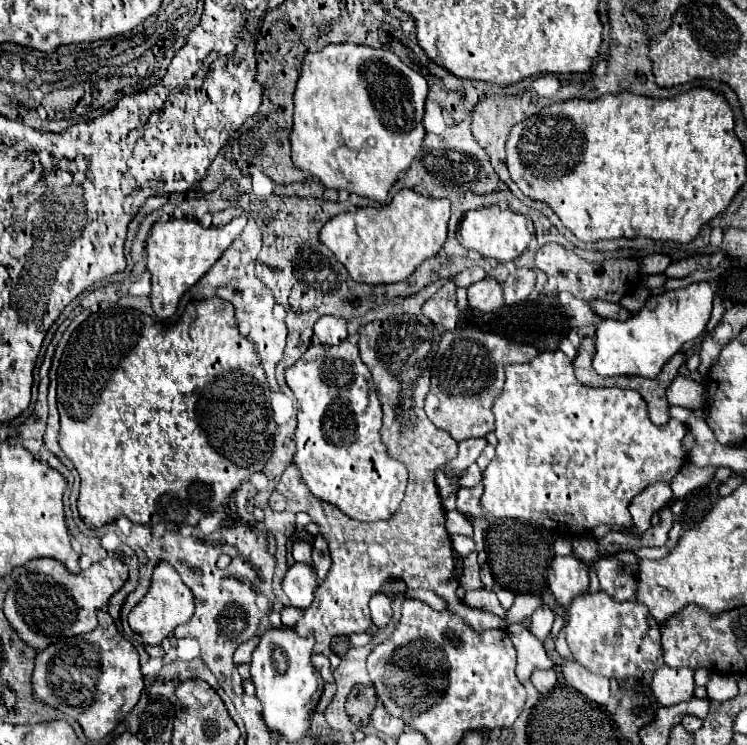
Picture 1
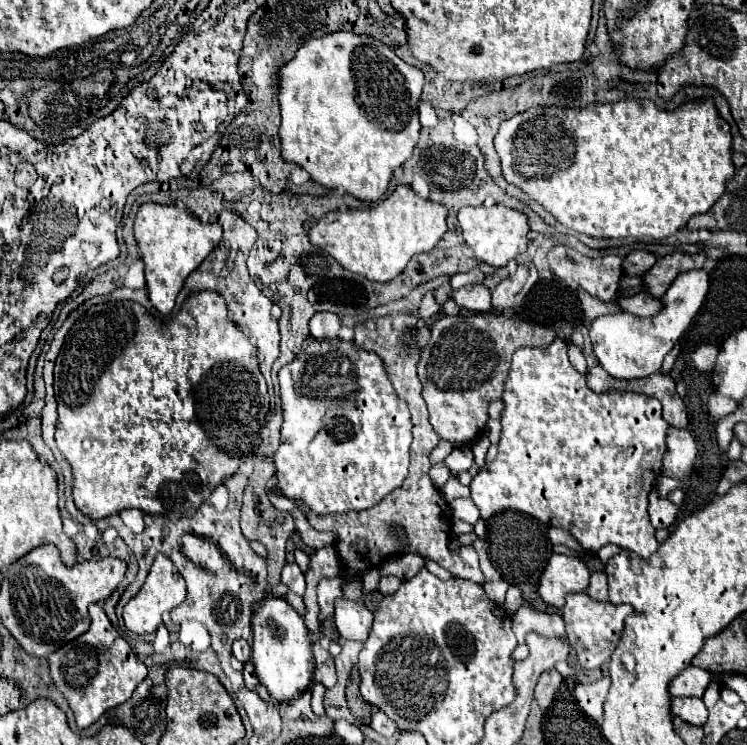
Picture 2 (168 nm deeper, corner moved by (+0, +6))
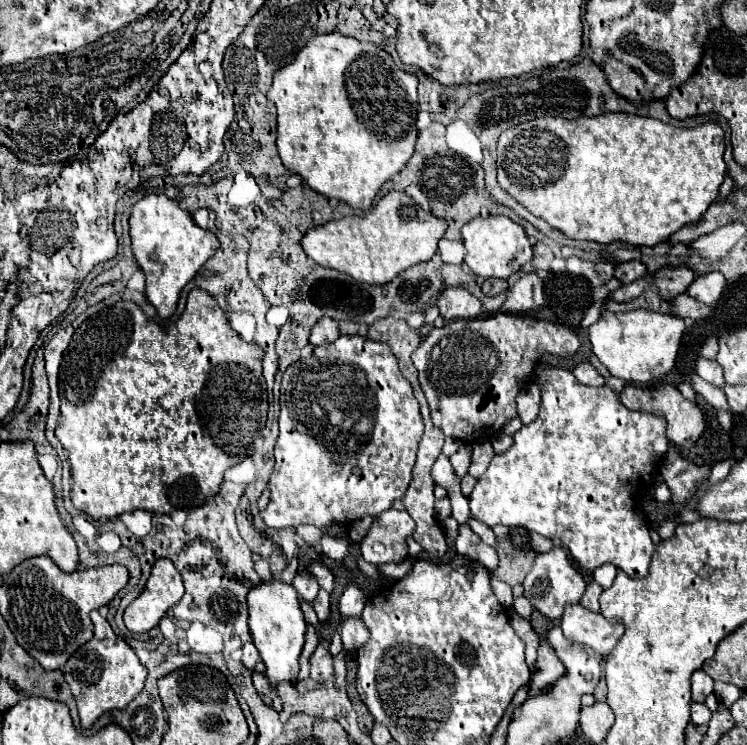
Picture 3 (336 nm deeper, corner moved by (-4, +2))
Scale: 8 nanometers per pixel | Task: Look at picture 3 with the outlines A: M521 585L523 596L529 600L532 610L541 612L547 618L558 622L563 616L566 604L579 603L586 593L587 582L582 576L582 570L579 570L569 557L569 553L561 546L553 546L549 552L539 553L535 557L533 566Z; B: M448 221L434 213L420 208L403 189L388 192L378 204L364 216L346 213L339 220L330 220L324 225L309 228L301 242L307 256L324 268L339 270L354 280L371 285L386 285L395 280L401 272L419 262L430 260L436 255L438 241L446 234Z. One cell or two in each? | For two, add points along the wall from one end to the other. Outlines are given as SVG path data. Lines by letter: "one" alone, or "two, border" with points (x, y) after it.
A: one
B: one

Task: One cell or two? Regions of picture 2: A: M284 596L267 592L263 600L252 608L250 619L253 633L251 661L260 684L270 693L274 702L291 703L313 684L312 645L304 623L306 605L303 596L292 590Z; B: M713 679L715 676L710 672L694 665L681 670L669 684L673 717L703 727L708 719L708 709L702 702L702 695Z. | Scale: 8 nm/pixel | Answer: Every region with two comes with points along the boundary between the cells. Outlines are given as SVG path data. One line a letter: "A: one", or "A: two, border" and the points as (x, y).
A: two, border (286, 595), (286, 600), (302, 617)
B: two, border (672, 699), (677, 696), (694, 696), (701, 699)

